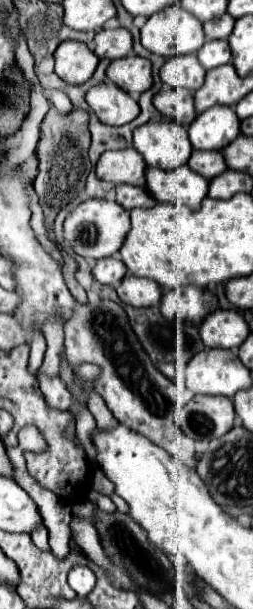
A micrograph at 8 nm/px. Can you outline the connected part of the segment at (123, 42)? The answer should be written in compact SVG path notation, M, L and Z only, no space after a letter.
M122 27L102 29L94 37L94 45L94 51L100 59L122 59L132 51L132 35Z

